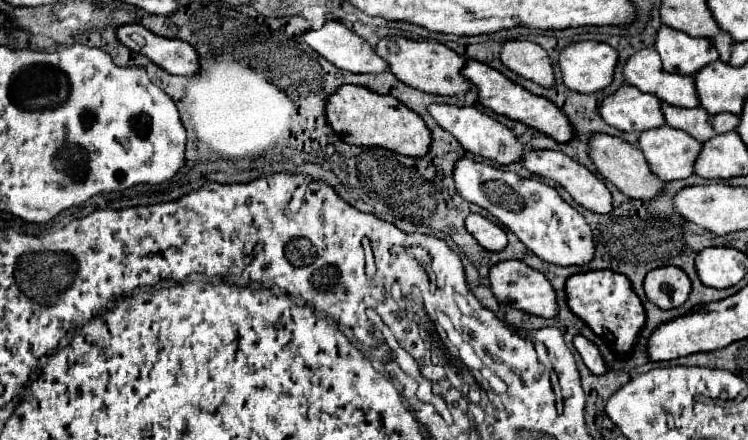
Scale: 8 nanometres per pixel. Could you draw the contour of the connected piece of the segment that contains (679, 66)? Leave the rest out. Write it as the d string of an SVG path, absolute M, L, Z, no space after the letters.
M662 26L654 38L662 68L676 74L694 74L702 66L718 60L718 50L706 38L692 38L674 28Z

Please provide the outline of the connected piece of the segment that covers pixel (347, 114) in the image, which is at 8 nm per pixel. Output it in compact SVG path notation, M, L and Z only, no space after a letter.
M340 86L326 100L328 126L350 146L380 146L404 156L424 156L430 148L430 132L422 118L392 96L380 96L362 86Z

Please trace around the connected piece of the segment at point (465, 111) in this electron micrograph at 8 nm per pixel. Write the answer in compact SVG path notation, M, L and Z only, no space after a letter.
M432 104L428 108L428 112L438 122L438 126L442 126L446 132L456 136L456 140L462 144L464 150L468 150L476 156L488 158L496 164L510 164L510 162L520 160L520 156L524 154L524 146L518 142L518 138L506 126L502 126L498 120L490 118L488 114L482 114L480 110L476 110L472 106L458 108L458 106L450 106L450 104Z

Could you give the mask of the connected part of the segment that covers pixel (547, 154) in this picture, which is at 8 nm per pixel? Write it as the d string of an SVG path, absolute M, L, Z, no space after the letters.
M530 150L522 156L522 166L542 178L550 178L554 182L558 182L580 206L584 206L590 212L598 212L598 214L608 214L612 208L612 196L608 192L608 188L604 186L604 182L600 178L596 178L590 170L586 170L582 164L574 162L572 158L568 158L562 152L554 152L554 150Z

